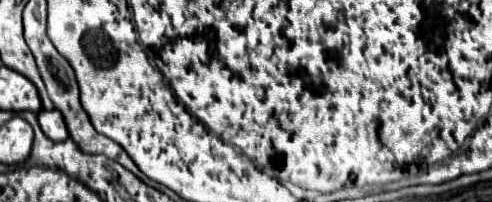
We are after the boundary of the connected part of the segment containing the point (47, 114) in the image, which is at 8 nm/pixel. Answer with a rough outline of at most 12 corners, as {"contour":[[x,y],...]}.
{"contour":[[39,110],[37,122],[49,140],[67,140],[59,110]]}

